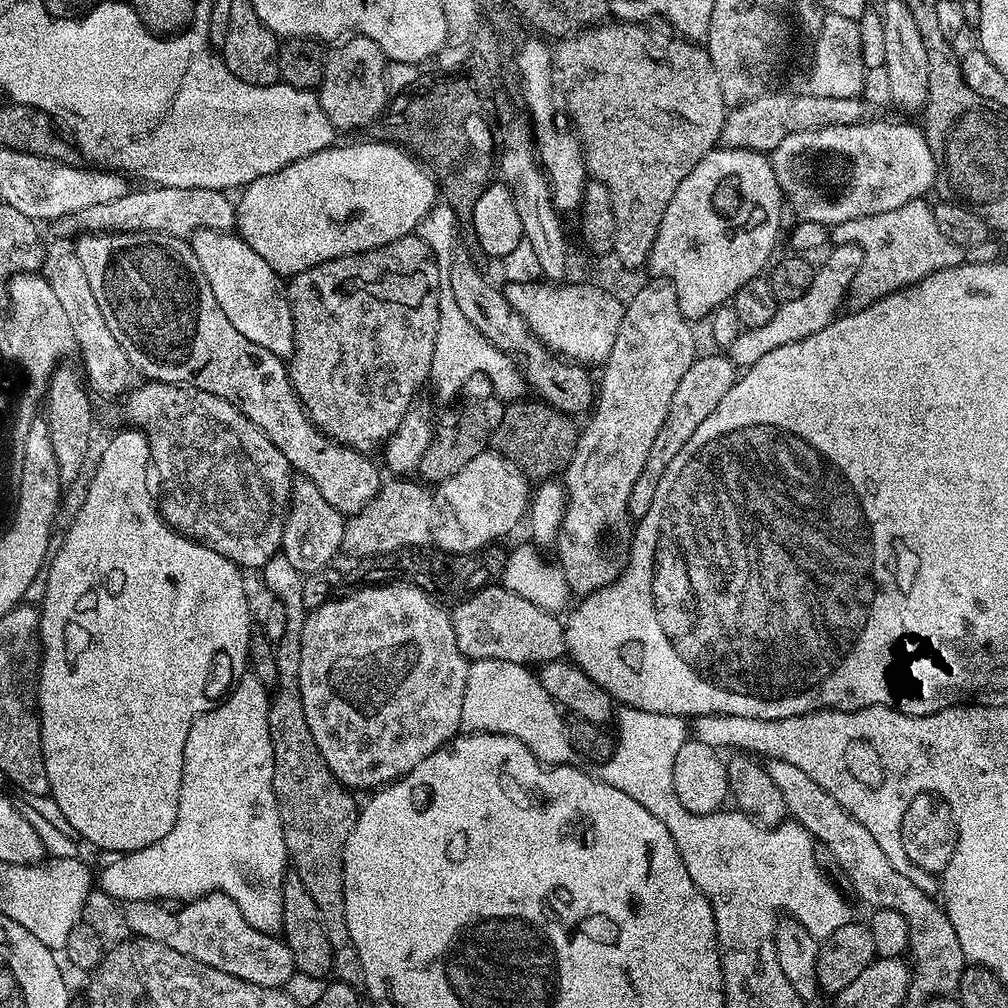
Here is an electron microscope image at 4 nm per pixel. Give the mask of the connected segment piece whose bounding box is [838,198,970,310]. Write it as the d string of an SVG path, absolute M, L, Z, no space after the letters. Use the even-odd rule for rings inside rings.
M921 198L906 202L906 206L898 206L898 210L886 210L886 214L870 214L866 218L854 218L850 222L838 225L840 232L845 232L847 239L858 245L862 250L862 266L858 274L854 274L854 282L846 297L849 309L865 308L930 274L943 268L969 263L969 249L958 246L958 242L950 242L942 230L938 230L938 222L934 222L933 205L927 204L927 199Z

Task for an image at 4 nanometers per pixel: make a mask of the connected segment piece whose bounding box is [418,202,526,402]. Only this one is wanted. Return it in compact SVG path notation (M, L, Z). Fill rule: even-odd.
M440 202L428 211L426 218L422 218L418 229L420 239L426 242L426 246L430 246L436 259L438 286L440 287L440 317L438 318L438 334L434 342L430 388L436 391L438 399L452 400L459 394L460 387L471 376L476 376L481 372L492 383L491 391L496 399L515 402L521 399L526 392L524 373L520 371L512 357L506 355L502 350L498 350L482 333L474 330L474 326L470 326L466 314L462 314L462 310L458 310L458 302L454 302L454 290L450 290L450 262L454 248L453 245L448 245L448 239L452 236L448 224L450 226L456 224L456 215L452 213L451 207L447 203Z

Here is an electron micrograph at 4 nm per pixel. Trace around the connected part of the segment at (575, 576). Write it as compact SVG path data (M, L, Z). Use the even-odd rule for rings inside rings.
M667 282L656 283L660 284L642 285L633 294L632 301L629 299L625 303L622 326L618 326L618 338L614 338L614 350L610 350L602 365L604 377L598 380L592 421L583 425L574 458L562 476L568 501L554 551L560 555L558 566L564 572L569 589L573 593L580 592L581 597L613 584L628 565L634 531L634 517L628 503L634 482L638 482L638 474L642 474L642 466L646 466L650 446L654 446L654 438L658 438L658 430L662 430L662 422L666 422L670 398L674 398L674 390L678 390L682 374L686 374L686 370L690 370L698 358L693 325L682 314L676 291Z

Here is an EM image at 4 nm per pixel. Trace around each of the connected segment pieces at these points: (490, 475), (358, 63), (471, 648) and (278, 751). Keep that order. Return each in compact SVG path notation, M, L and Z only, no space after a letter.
M486 450L478 458L466 462L454 478L434 488L434 544L441 552L476 552L489 544L499 541L516 523L525 519L530 503L530 481L524 471L514 462L495 450Z
M359 34L349 35L333 48L336 49L329 51L324 57L324 73L318 89L320 105L326 118L330 118L332 125L341 133L364 128L367 124L375 125L384 103L389 103L390 100L384 77L384 51L380 49L378 42Z
M497 582L478 590L455 605L450 612L458 648L469 661L501 660L525 666L549 664L565 655L564 624L554 612L547 612L534 602L526 602L514 590Z
M282 554L274 555L262 569L264 584L272 591L271 595L286 610L286 634L275 641L274 655L276 658L276 683L268 701L268 721L270 722L270 746L274 746L274 782L272 789L278 802L278 814L282 818L282 834L288 847L291 867L300 876L302 886L310 890L310 898L314 898L314 906L320 915L320 925L326 930L326 938L330 938L332 951L332 972L335 979L342 983L360 986L364 983L362 958L358 958L358 950L354 946L354 938L350 938L350 930L346 930L346 902L344 901L344 847L346 838L350 838L350 830L354 830L358 815L358 800L344 785L337 782L328 764L322 758L310 730L306 726L306 718L300 701L300 683L298 674L302 666L302 626L306 609L302 602L302 586L305 573L294 570L290 558Z

